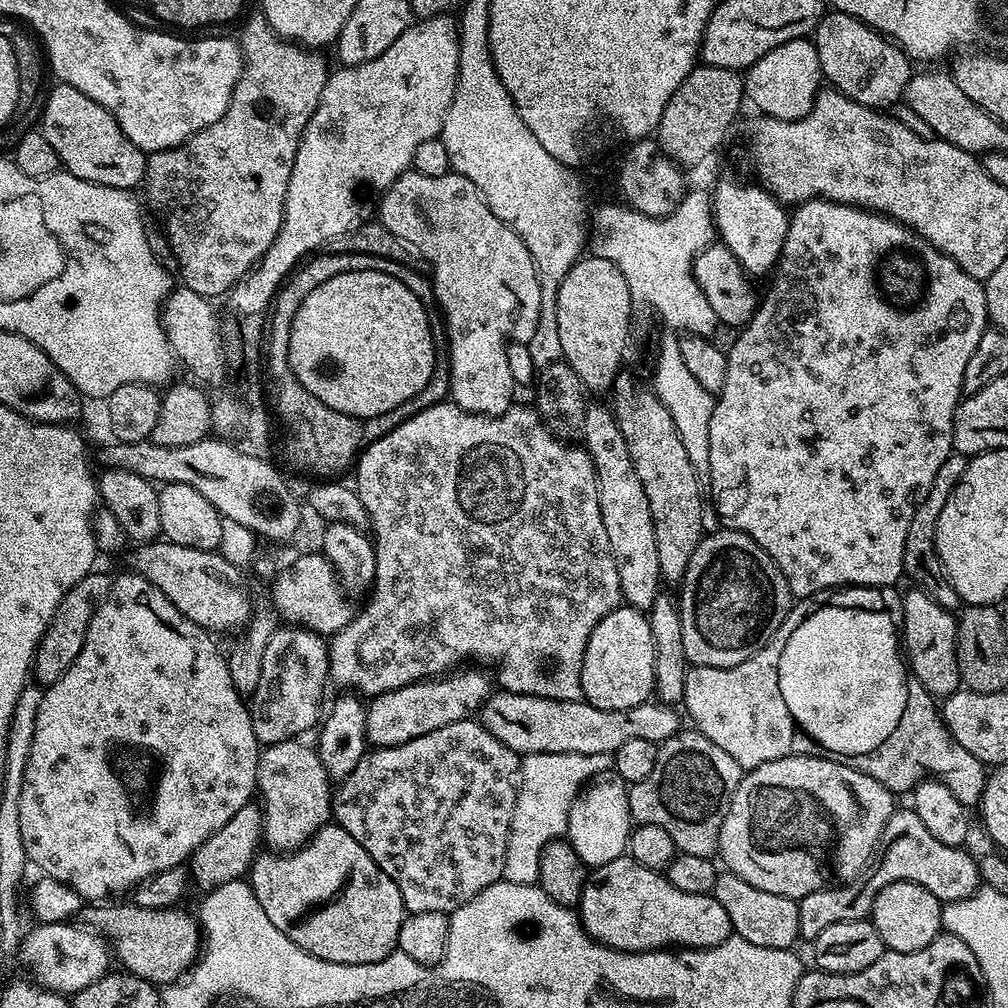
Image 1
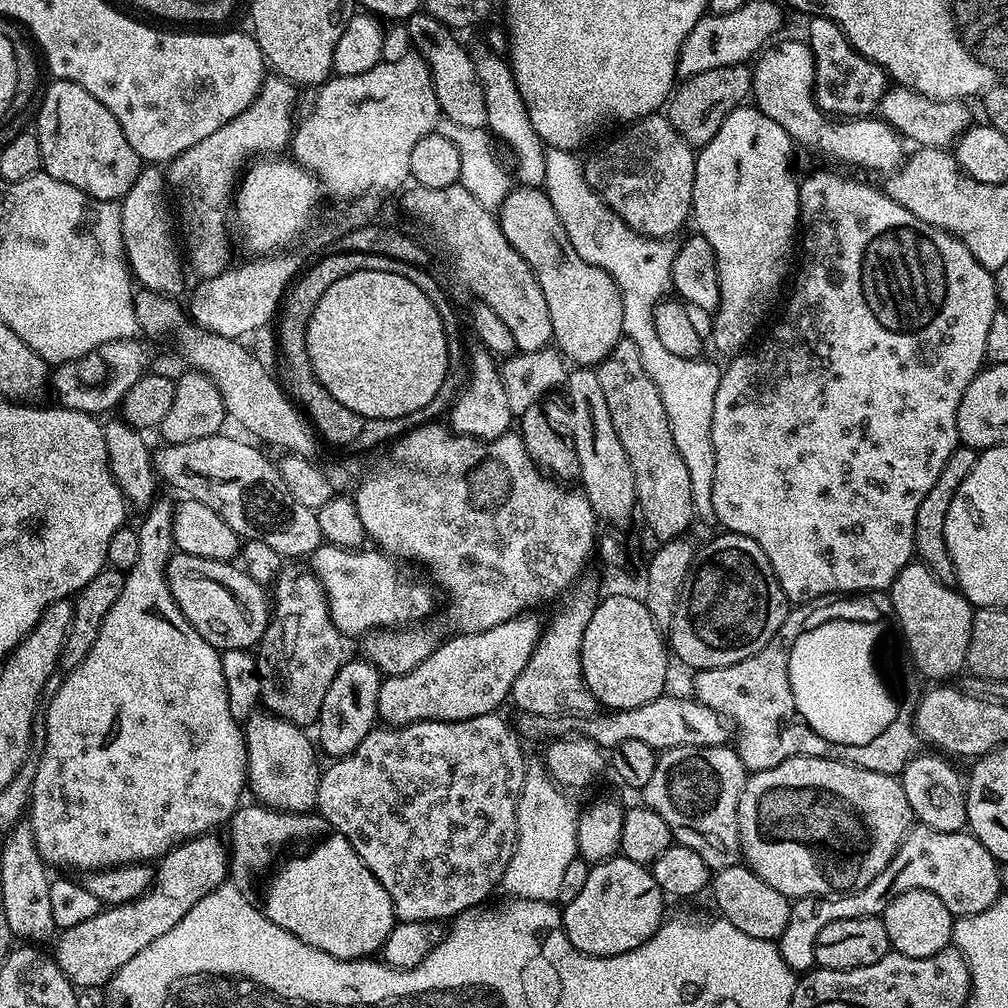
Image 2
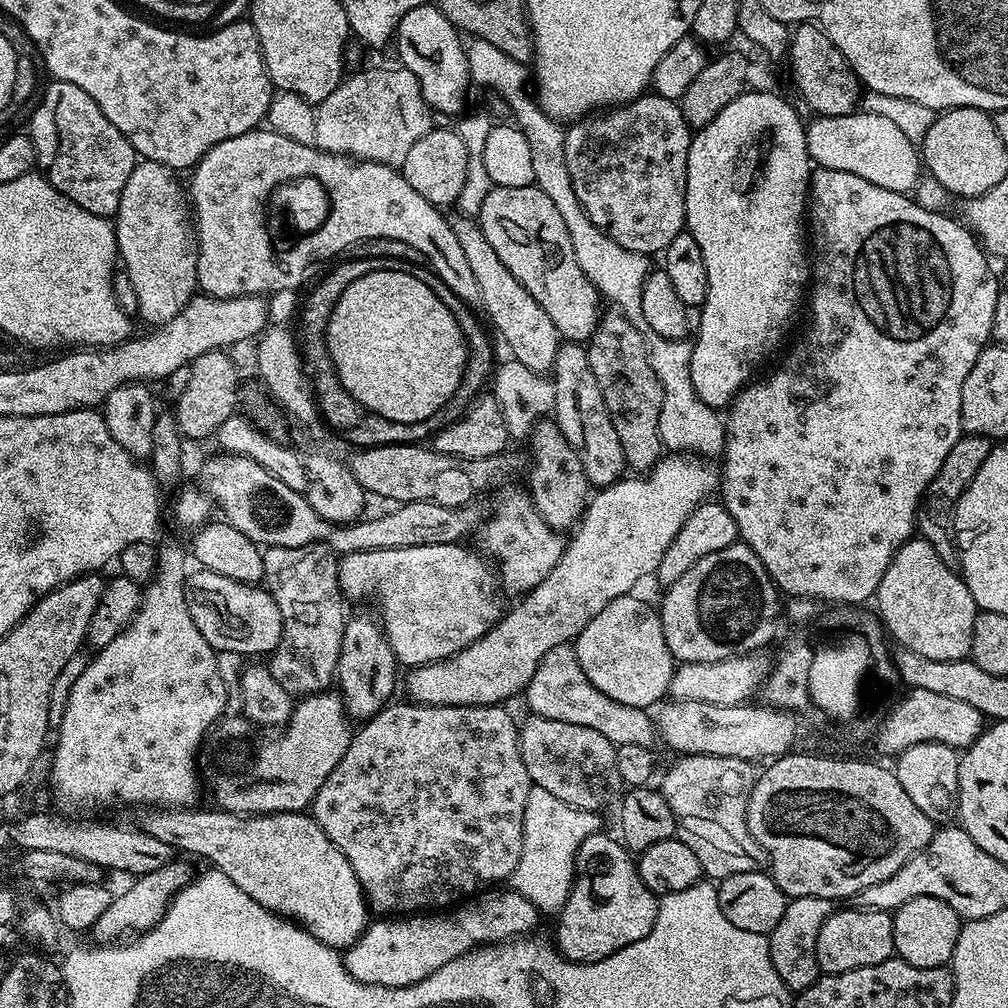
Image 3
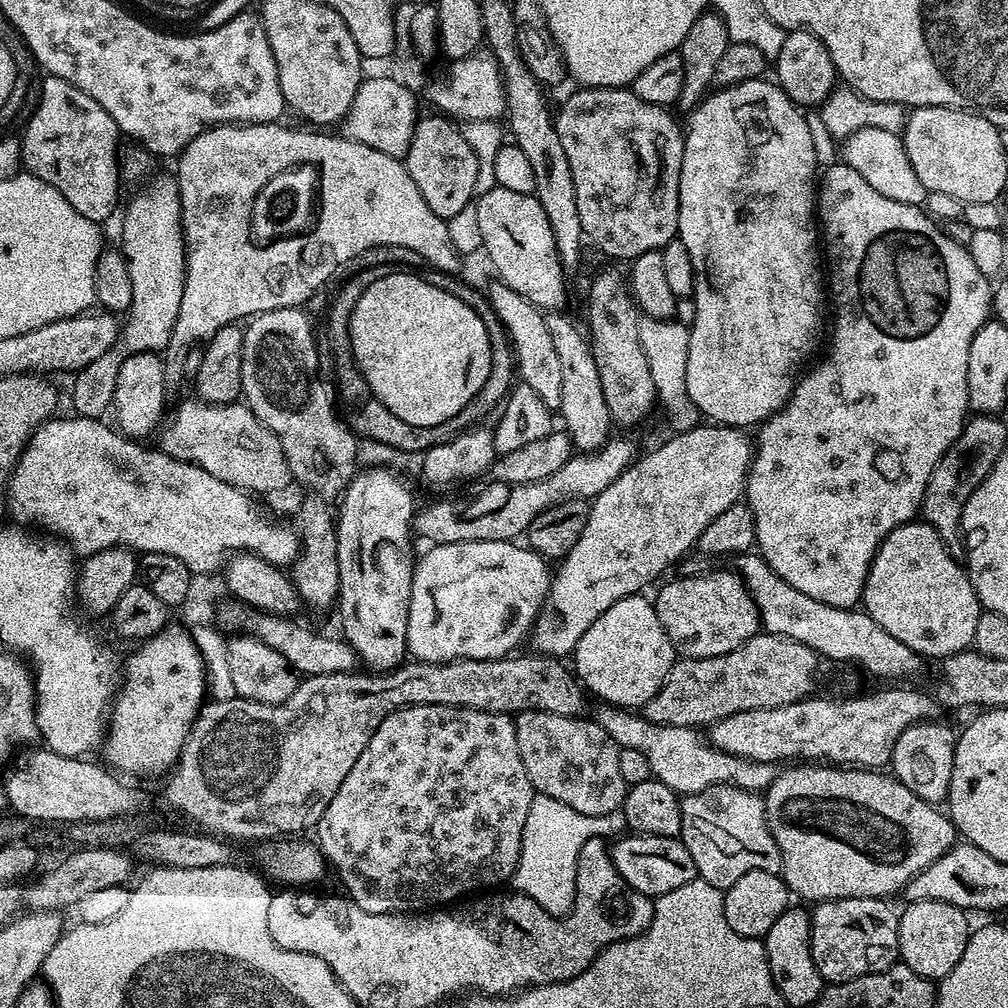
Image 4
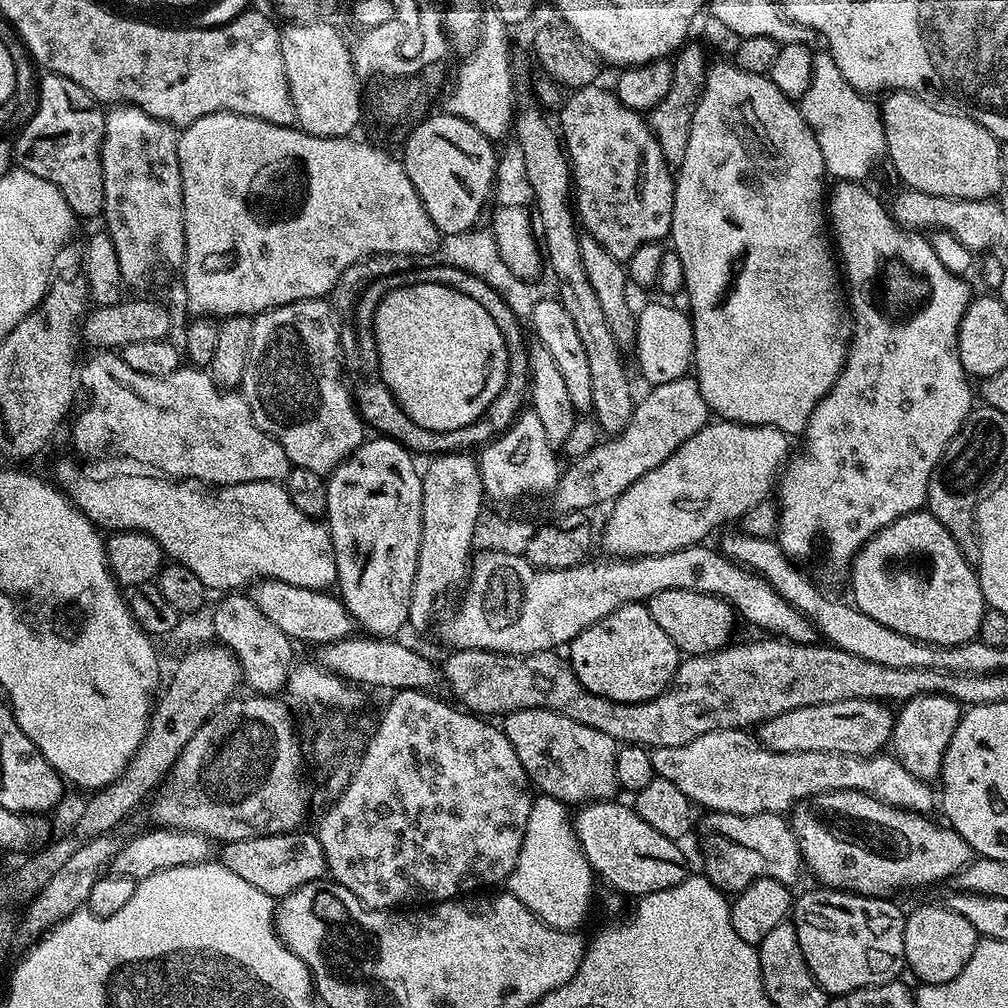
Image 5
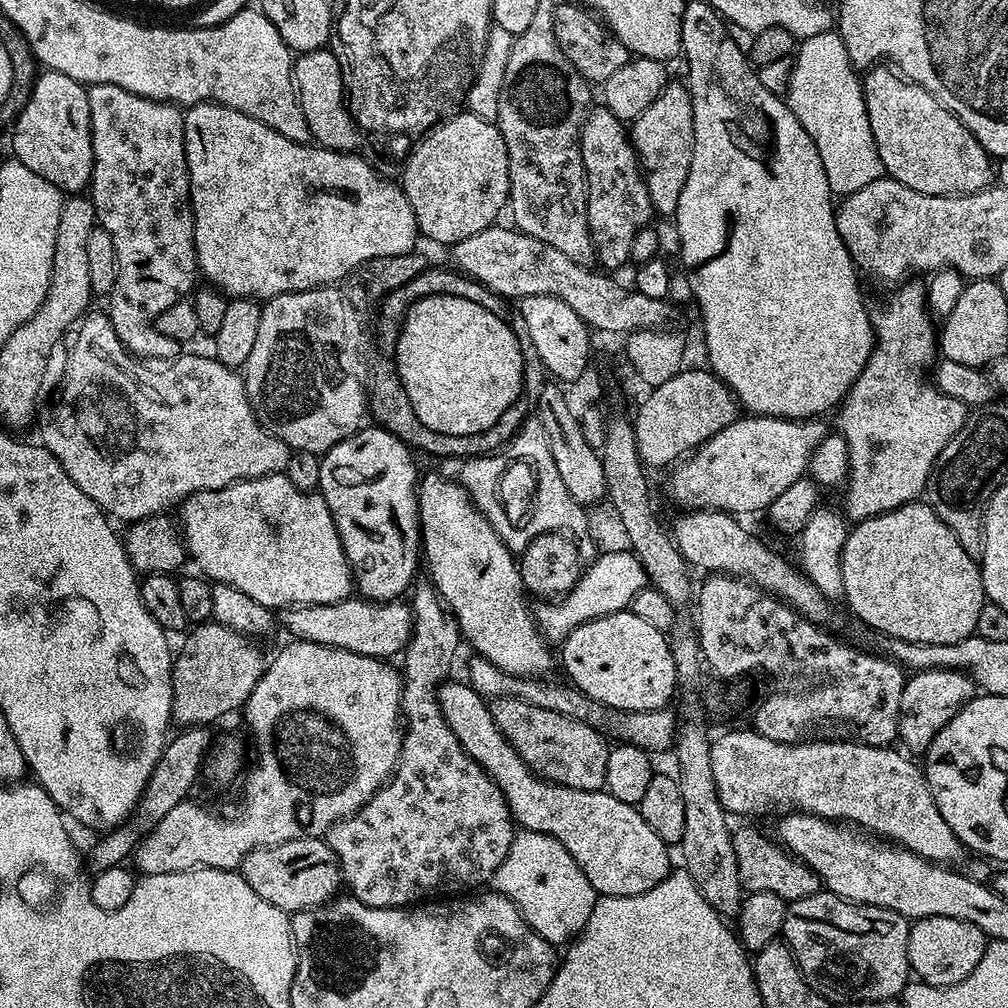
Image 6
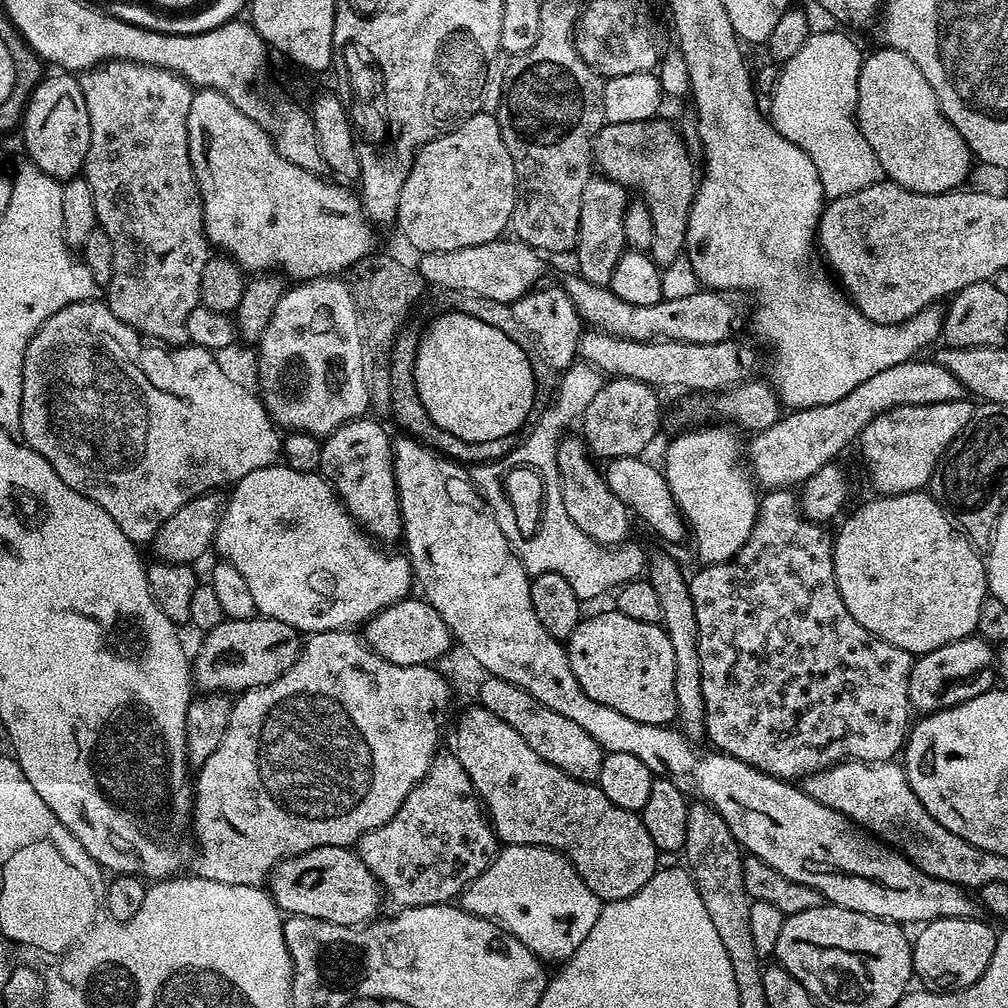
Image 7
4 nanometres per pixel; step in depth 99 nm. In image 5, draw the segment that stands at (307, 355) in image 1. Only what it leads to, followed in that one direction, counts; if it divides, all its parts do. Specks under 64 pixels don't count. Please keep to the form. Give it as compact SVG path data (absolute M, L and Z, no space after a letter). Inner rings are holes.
M413 282L405 288L391 289L387 294L387 299L381 302L373 316L372 332L376 342L374 356L376 360L380 359L379 379L392 391L402 410L414 422L418 422L418 426L422 426L426 430L449 432L450 430L458 430L462 426L470 426L470 422L477 420L488 409L490 402L494 402L494 398L498 398L498 394L502 394L508 381L508 351L506 350L506 342L502 338L502 330L498 330L498 325L494 322L494 318L490 318L486 306L474 302L474 298L470 298L466 294L458 294L458 290L450 290L450 286Z

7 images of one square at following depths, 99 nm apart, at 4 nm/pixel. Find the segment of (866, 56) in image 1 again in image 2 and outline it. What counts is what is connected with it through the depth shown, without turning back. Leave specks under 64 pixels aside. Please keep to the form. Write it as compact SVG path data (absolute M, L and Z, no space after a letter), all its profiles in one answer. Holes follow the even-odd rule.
M813 16L807 21L808 36L806 42L814 54L814 98L821 112L829 117L852 116L851 118L868 118L879 109L882 98L888 92L890 81L887 72L877 64L871 64L846 38L846 34L830 18L825 16Z

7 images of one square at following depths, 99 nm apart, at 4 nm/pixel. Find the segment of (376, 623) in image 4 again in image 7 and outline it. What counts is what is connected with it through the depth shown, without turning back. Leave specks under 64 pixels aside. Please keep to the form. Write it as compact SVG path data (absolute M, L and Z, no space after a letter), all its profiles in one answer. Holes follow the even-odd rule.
M361 418L359 420L348 420L338 430L323 437L320 449L319 471L323 473L329 484L331 484L340 501L343 502L345 510L351 514L352 519L377 542L384 540L401 539L404 531L404 523L400 517L400 499L396 489L396 467L392 461L393 437L376 420Z

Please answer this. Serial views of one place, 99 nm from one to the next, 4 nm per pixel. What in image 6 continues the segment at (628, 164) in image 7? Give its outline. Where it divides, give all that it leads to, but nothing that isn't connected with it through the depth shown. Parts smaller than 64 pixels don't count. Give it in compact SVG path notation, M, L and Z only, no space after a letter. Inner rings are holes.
M669 83L663 94L650 102L641 116L631 121L630 139L636 159L642 169L644 184L652 207L668 218L675 217L678 194L686 186L686 174L690 174L690 158L694 158L694 118L692 117L692 96L687 83Z

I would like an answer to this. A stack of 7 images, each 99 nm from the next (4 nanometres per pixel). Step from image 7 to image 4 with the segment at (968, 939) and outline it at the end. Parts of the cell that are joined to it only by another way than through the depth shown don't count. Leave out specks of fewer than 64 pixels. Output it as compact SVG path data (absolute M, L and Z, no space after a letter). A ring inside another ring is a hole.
M908 902L899 913L898 946L900 960L914 974L922 974L922 978L939 982L943 980L954 966L958 966L958 958L962 958L962 950L966 950L966 942L970 935L969 917L965 909L950 906L950 902Z

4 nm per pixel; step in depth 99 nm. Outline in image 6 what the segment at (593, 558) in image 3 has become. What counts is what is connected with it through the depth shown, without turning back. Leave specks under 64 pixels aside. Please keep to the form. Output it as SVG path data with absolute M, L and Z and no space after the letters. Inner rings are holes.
M741 415L734 422L730 422L726 430L718 430L714 438L701 444L695 452L675 465L676 473L668 484L668 492L684 510L715 510L729 514L763 513L784 490L788 490L807 473L812 451L826 435L824 422L820 418L783 420L777 416Z

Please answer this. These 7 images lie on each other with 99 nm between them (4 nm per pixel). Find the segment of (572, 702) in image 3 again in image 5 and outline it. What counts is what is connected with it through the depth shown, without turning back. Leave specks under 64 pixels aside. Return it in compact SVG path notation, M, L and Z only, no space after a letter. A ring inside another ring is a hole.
M731 728L730 730L714 730L710 734L702 734L698 738L694 738L694 742L686 742L686 746L666 746L665 748L653 748L652 765L659 779L666 782L674 782L674 786L678 786L678 790L682 790L682 794L686 794L686 798L692 801L693 805L704 807L708 812L726 812L728 814L742 814L749 816L750 814L762 814L763 812L779 812L781 814L791 813L792 809L800 803L801 800L809 800L812 796L817 796L823 792L837 792L838 790L854 790L855 792L864 792L867 796L873 796L875 800L881 800L884 804L891 804L893 808L904 808L907 812L919 812L921 814L931 813L933 804L934 808L934 788L927 780L919 780L914 778L914 774L910 774L910 770L906 770L906 766L902 766L902 762L898 762L895 755L877 754L875 756L851 756L850 754L838 754L837 752L775 752L764 747L755 735L749 734L743 728Z

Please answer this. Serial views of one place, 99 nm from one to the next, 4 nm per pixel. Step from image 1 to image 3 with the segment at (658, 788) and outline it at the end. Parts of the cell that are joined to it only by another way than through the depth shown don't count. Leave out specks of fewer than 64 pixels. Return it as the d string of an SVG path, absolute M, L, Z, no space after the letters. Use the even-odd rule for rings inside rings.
M681 755L677 760L664 776L662 791L670 810L674 810L676 836L698 854L704 876L719 882L730 874L765 871L769 867L768 855L758 846L748 825L748 803L757 769L742 758Z

